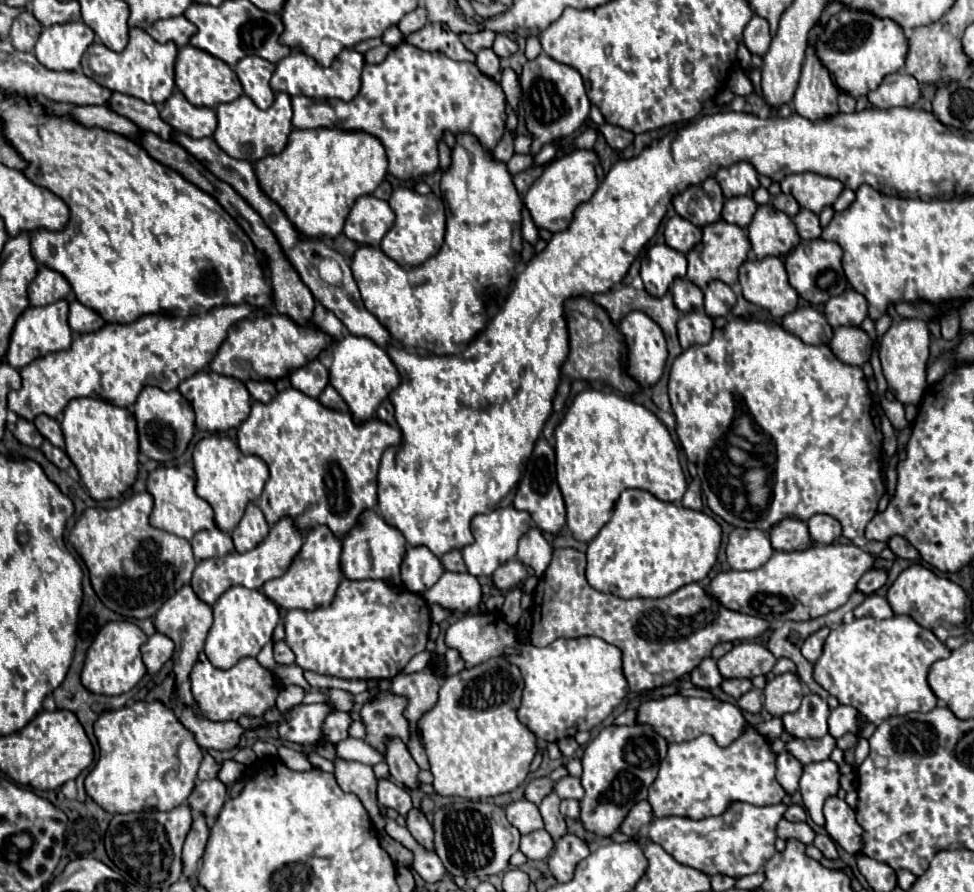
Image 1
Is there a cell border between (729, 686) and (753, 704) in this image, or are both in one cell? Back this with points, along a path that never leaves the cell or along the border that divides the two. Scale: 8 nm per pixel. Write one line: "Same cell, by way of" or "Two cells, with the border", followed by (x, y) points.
Two cells, with the border (737, 700), (740, 699), (742, 695), (748, 693), (748, 691), (751, 691), (753, 688)

